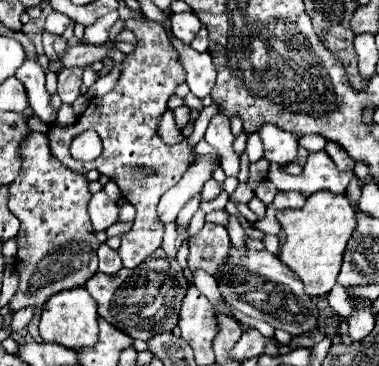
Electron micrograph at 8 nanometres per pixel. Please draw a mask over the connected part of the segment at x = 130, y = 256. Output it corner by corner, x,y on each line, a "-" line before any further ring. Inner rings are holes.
128,20
126,28
136,34
136,48
128,54
128,60
120,64
122,76
112,92
102,98
92,98
86,112
70,126
52,124
48,130
50,150
52,154
74,172
88,172
96,168
100,174
106,174
110,180
118,184
124,198
136,208
136,220
128,232
120,236
122,244
118,254
126,268
136,268
144,262
156,248
160,248
165,232
164,224
158,220
158,200
170,190
182,176
180,164
180,142
168,146
158,136
158,120
166,110
168,98
174,94
176,86
186,82
186,74
182,72
182,64
178,64
178,52
170,44
164,28
152,20
-
84,130
94,130
102,142
102,154
92,162
74,160
70,156
70,142
76,134

